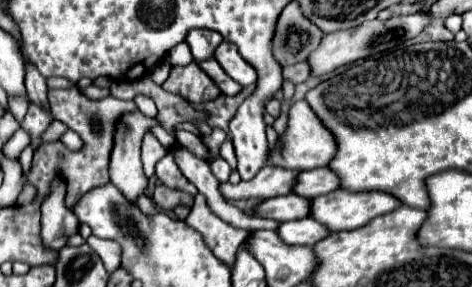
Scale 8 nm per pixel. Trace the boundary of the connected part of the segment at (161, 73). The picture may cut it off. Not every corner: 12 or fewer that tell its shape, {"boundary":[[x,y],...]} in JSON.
{"boundary":[[163,60],[149,76],[153,82],[163,84],[173,66]]}

